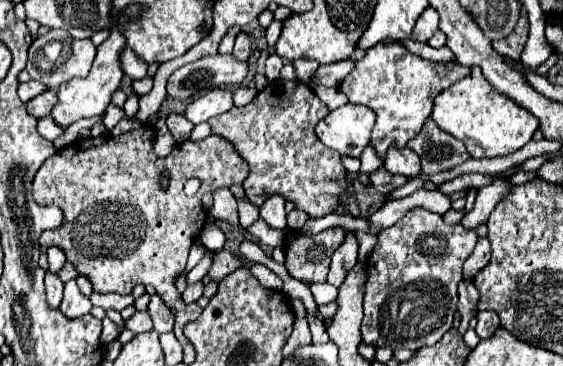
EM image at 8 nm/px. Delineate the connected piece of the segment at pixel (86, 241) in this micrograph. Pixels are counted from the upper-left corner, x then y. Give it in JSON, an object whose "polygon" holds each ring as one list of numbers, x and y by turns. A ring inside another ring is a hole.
{"polygon":[[143,125,143,127,139,127,139,129,131,129,129,133,119,135,119,137,113,137,113,135,87,137,87,139,79,137,77,141,73,141,73,143,67,145,67,147,63,147,61,151,57,151,53,157,49,157,49,159,41,165,41,169,37,171,37,175,35,175,35,179,33,179,33,197,35,197,35,201,37,201,39,205,57,205,57,207,63,209,63,215,65,215,65,217,63,217,63,225,61,225,59,229,41,233,41,237,39,237,41,247,51,247,51,245,55,245,55,247,63,249,65,255,67,255,67,261,71,261,71,263,75,263,75,267,79,267,79,273,85,275,85,277,91,281,93,291,97,291,97,293,129,295,135,285,153,285,156,293,159,293,159,289,163,289,163,287,161,287,163,283,171,283,171,281,163,281,163,271,169,271,169,269,173,269,171,275,173,275,173,281,175,281,175,277,185,269,187,255,189,255,191,245,195,243,197,233,199,233,199,231,203,229,203,225,205,225,205,209,203,209,201,197,204,193,213,193,217,187,231,187,231,185,235,185,235,183,243,183,245,177,247,177,247,163,243,163,243,159,239,159,235,147,233,147,231,143,227,143,223,137,209,135,209,137,203,139,203,141,185,141,185,143,179,143,179,145,175,145,173,153,169,153,165,159,159,159,159,157,153,155,153,139,155,139,155,127,153,127,153,125],[161,171,169,171,169,175,171,175,171,179,169,179,169,189,167,189,167,191,163,191,163,189,159,187,159,175,161,175],[189,177,197,177,201,182,198,192,193,195,193,197,185,197,185,193,183,193,183,183,185,183]]}

